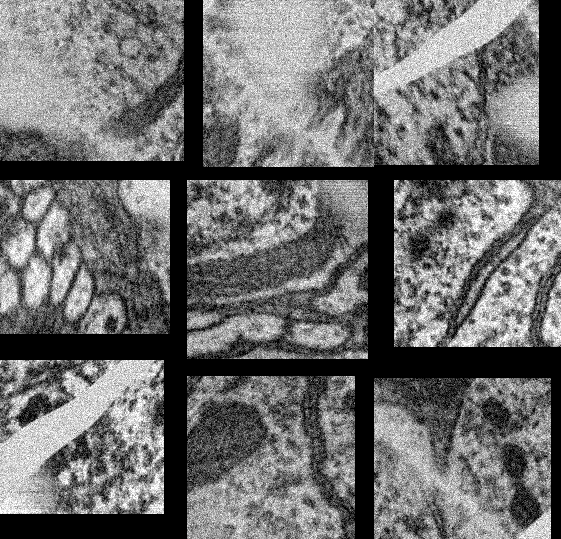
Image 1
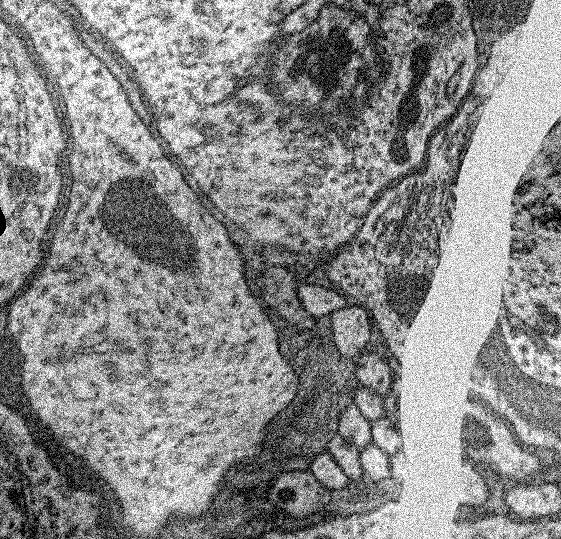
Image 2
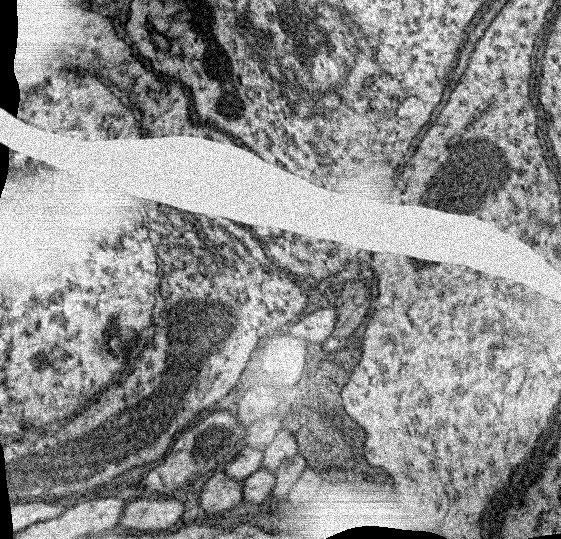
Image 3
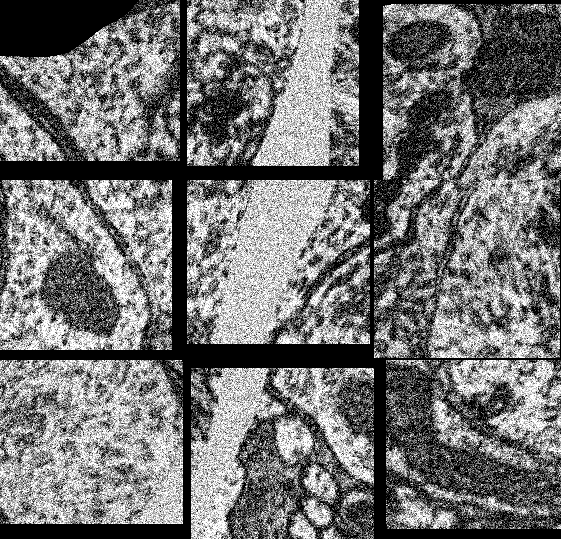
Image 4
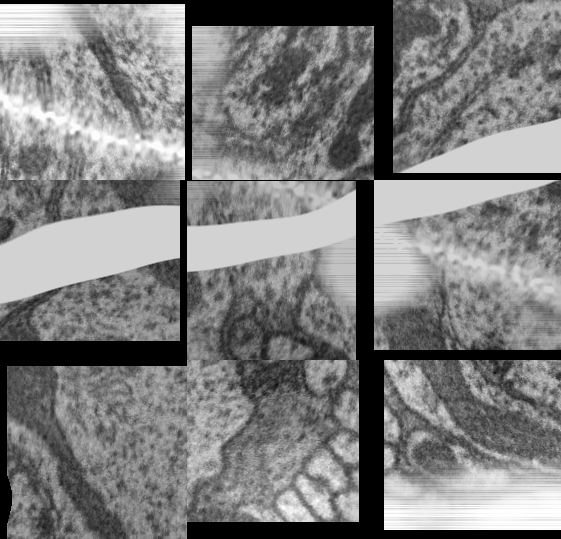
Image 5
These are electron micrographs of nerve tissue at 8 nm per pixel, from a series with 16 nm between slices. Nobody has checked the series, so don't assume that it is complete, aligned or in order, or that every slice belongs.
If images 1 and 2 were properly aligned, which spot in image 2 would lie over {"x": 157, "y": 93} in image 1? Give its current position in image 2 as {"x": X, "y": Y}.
{"x": 52, "y": 434}

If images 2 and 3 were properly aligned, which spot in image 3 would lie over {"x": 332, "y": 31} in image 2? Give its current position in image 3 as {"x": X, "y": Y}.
{"x": 294, "y": 0}

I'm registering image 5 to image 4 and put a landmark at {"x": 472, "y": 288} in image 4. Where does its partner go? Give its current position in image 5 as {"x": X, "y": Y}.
{"x": 454, "y": 228}

